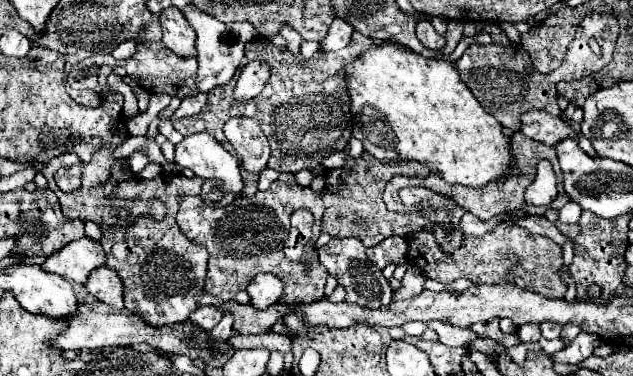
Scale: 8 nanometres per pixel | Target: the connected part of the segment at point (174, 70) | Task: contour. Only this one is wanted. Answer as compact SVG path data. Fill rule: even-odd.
M161 41L159 43L137 43L135 55L125 59L125 61L116 60L111 54L97 54L95 57L86 58L79 62L77 69L81 69L81 66L92 65L97 66L98 69L102 65L114 68L118 64L123 65L127 75L131 75L149 93L169 93L169 95L189 97L189 95L199 91L199 89L195 89L195 71L197 71L195 57L179 57L173 51L169 51Z

